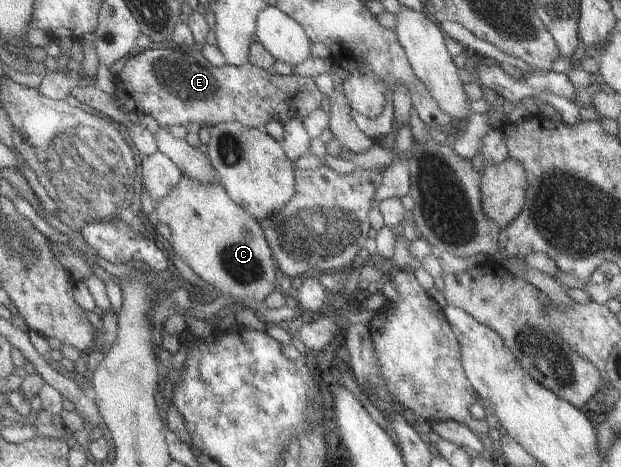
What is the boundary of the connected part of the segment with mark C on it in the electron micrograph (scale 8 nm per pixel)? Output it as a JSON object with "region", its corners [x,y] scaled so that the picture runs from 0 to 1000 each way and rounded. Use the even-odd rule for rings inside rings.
{"region":[[[300,377],[271,422],[250,430],[248,439],[248,452],[238,460],[243,478],[248,486],[258,480],[272,484],[282,544],[354,632],[369,632],[378,642],[425,647],[443,619],[446,572],[420,482],[366,420],[351,388],[332,392]]]}

